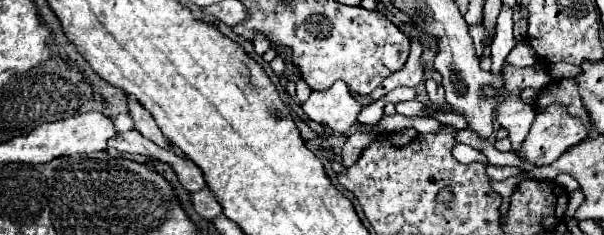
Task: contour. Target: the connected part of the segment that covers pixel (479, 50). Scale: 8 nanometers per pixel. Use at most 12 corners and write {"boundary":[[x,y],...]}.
{"boundary":[[470,26],[477,56],[484,50],[484,26]]}

